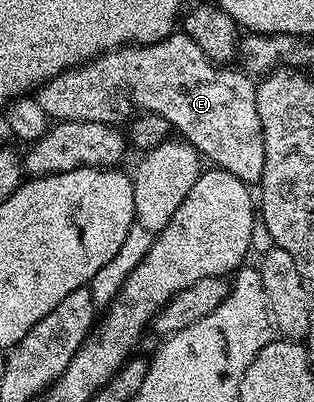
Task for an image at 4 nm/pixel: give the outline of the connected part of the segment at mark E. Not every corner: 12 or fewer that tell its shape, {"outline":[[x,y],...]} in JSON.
{"outline":[[190,37],[104,52],[37,89],[49,119],[161,115],[257,183],[253,77]]}

